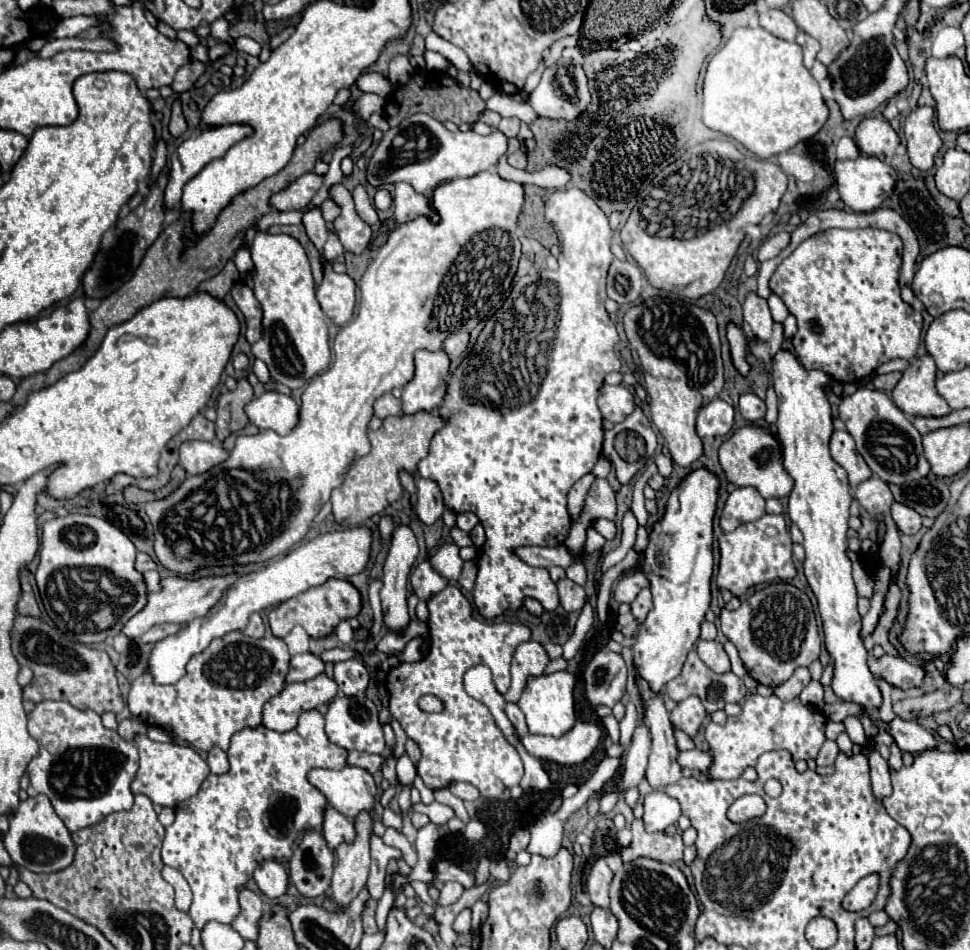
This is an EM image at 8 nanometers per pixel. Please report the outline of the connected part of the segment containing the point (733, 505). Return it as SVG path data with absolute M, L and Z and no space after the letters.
M749 486L735 488L723 508L721 514L721 528L723 532L735 530L739 524L753 522L765 514L765 498Z

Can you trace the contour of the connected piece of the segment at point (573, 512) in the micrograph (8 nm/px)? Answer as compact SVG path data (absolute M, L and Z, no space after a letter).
M585 474L581 480L577 480L577 484L573 484L573 488L567 494L567 508L569 508L569 516L573 522L577 522L581 518L585 496L587 496L587 490L591 488L593 480L595 480L593 474Z

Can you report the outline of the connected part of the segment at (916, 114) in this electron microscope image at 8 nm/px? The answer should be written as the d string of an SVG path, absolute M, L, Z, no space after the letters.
M917 106L905 120L907 154L915 168L931 170L933 158L941 148L941 138L935 130L935 110L931 106Z

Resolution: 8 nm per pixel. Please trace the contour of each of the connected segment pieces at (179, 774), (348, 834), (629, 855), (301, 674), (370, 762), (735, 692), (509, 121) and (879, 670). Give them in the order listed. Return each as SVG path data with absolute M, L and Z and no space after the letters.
M137 736L135 744L139 748L139 770L131 784L135 794L145 794L151 802L161 806L177 806L179 802L197 794L201 782L209 776L207 762L187 744L177 742L153 742L147 736Z
M327 808L325 810L325 822L323 822L323 836L329 848L337 848L343 842L355 840L357 832L353 828L353 820L349 820L347 816L339 814L335 808Z
M633 820L631 824L633 840L629 846L623 846L619 850L619 856L623 862L633 862L637 858L653 858L665 864L675 864L683 856L683 840L681 834L669 836L665 832L645 832L643 820Z
M303 652L291 658L291 668L287 674L287 682L305 682L325 672L325 664L319 656L311 652Z
M357 750L349 752L349 764L365 768L371 774L379 772L381 766L385 764L385 760L387 760L385 756L377 756L377 754L365 754L365 752L357 752Z
M693 648L689 654L687 654L687 660L683 664L683 670L677 678L673 678L667 686L665 686L665 694L675 700L675 702L681 702L685 700L687 696L699 696L699 700L703 702L705 710L709 714L717 712L717 710L723 710L727 702L735 702L735 704L741 704L745 694L747 694L747 688L743 684L743 680L739 676L735 676L733 672L725 672L725 674L717 674L713 672L705 662L701 662L697 650Z
M503 118L501 124L499 124L499 130L501 130L507 138L511 138L511 136L517 136L519 124L521 124L521 122L519 122L517 118Z
M869 656L869 670L875 678L883 678L885 682L889 682L895 688L913 688L913 686L921 686L923 678L925 678L925 670L913 670L915 666L905 664L903 658L893 658L893 656Z

